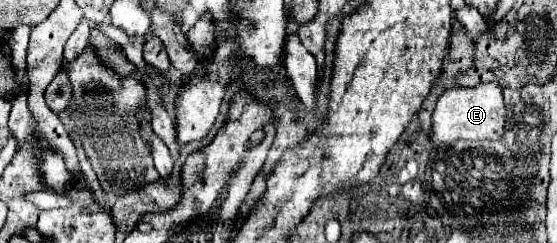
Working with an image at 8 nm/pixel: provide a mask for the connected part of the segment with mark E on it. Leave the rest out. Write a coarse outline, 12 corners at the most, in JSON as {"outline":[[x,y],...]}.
{"outline":[[498,83],[438,97],[434,145],[498,141],[506,103]]}

